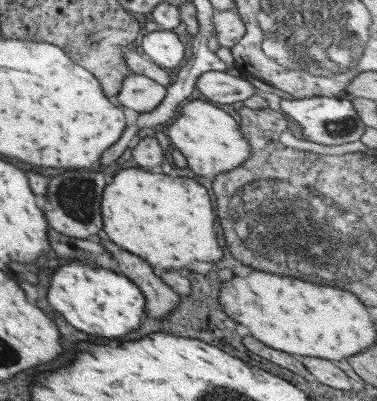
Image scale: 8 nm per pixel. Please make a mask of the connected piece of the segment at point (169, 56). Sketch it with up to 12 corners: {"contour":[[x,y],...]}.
{"contour":[[173,31],[144,32],[143,53],[169,72],[187,57]]}

